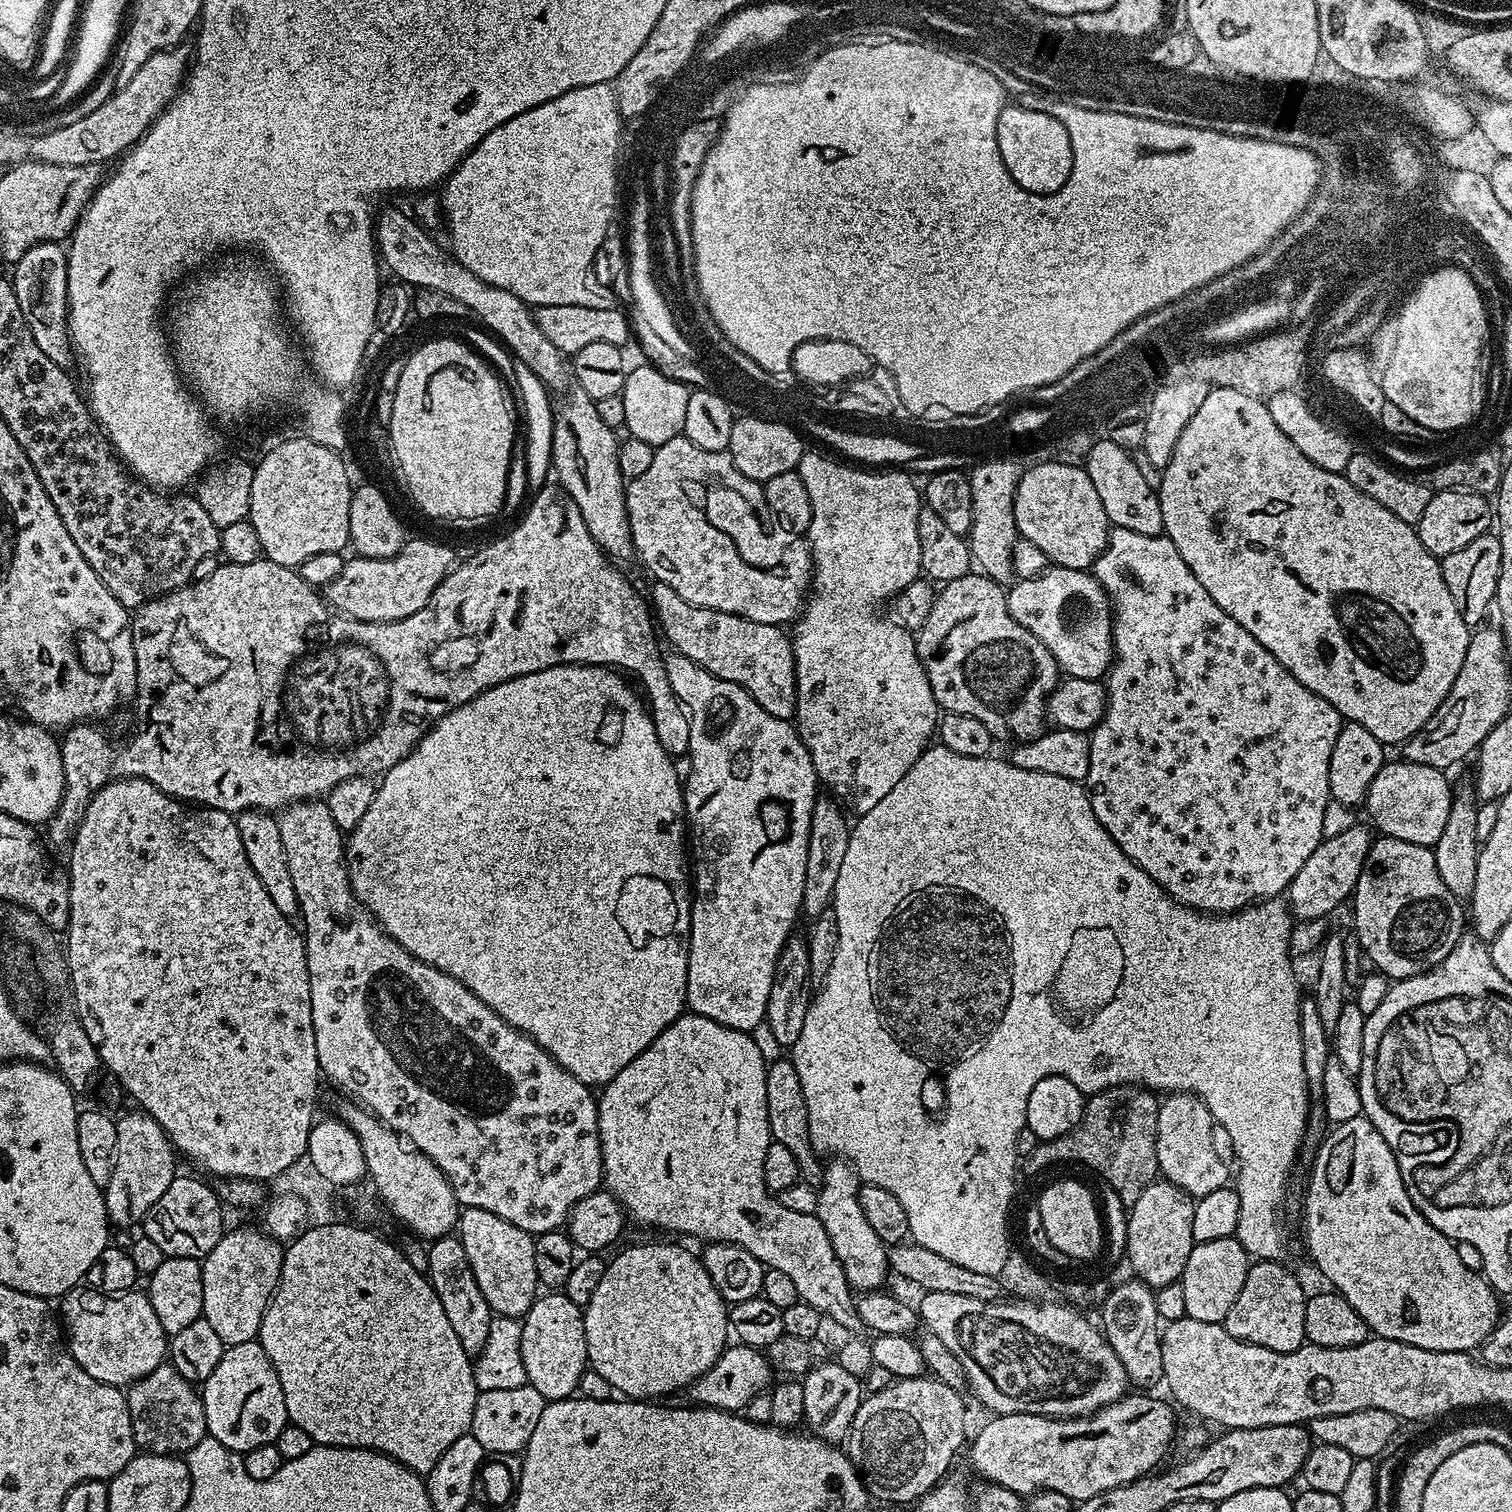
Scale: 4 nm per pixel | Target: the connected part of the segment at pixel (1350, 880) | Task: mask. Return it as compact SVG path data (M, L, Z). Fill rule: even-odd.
M1360 824L1344 828L1333 836L1332 833L1325 835L1318 850L1314 850L1314 854L1306 858L1302 870L1298 870L1298 874L1294 874L1294 878L1288 883L1286 903L1296 920L1331 917L1331 912L1355 893L1358 878L1372 849L1373 839L1373 833L1368 833Z

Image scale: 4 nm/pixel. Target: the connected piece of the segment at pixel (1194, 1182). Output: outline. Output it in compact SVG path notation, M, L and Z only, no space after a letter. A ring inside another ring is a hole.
M1173 1093L1161 1101L1155 1154L1158 1155L1161 1177L1193 1198L1227 1187L1234 1172L1235 1156L1230 1134L1192 1093Z

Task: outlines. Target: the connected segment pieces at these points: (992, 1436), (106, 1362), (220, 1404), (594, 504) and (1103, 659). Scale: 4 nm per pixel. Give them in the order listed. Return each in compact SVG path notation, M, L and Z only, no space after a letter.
M1156 1394L1132 1395L1088 1416L1067 1420L1034 1414L993 1415L973 1440L971 1437L967 1452L972 1468L987 1483L1006 1486L1006 1490L1021 1494L1041 1488L1058 1490L1073 1502L1140 1480L1165 1463L1164 1455L1172 1439L1177 1439L1178 1427L1167 1399L1152 1396Z
M79 1284L64 1293L60 1303L69 1352L92 1378L124 1388L165 1361L168 1335L162 1330L162 1324L143 1291L107 1296Z
M259 1339L225 1347L222 1362L202 1382L202 1399L208 1435L230 1452L243 1454L255 1447L275 1444L278 1434L290 1422L286 1398L282 1398L282 1382L278 1382L278 1374Z
M573 385L572 390L556 406L554 442L552 443L552 462L555 475L558 474L559 485L566 489L579 512L586 522L587 530L598 542L604 554L615 561L633 559L635 548L633 536L630 534L629 518L625 510L626 480L618 464L619 439L615 429L606 426L602 421L596 406L596 401L589 398L579 385Z
M1049 566L1040 576L1029 580L1017 579L1011 587L1007 589L1008 609L1014 622L1030 630L1030 634L1034 634L1034 638L1038 638L1038 642L1042 642L1042 646L1054 654L1056 664L1065 677L1100 680L1107 673L1114 659L1112 602L1091 571Z

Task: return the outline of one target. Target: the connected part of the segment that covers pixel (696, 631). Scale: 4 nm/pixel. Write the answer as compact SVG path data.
M681 599L672 603L676 604L668 608L664 632L675 651L702 666L702 670L745 688L766 714L783 720L795 717L794 652L789 633L781 625L750 622L750 618L726 614L722 610L706 610Z

